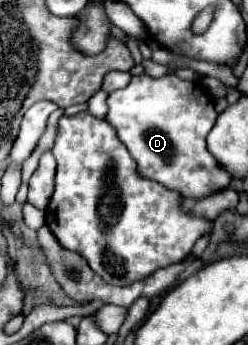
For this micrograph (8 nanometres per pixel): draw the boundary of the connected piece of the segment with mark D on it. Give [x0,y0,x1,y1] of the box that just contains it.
[105,75,231,199]

